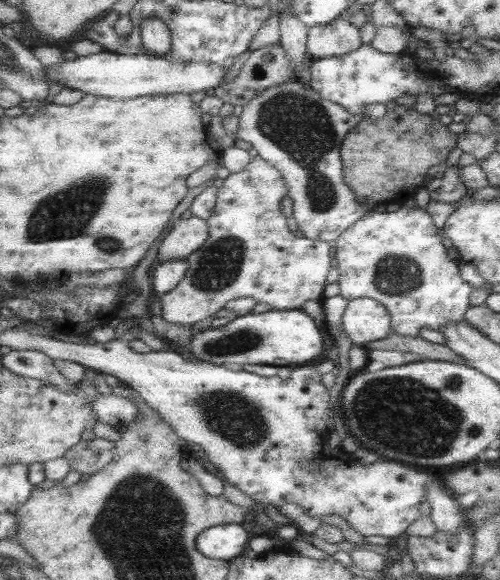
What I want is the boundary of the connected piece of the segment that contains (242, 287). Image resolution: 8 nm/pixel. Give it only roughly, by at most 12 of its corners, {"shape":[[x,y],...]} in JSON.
{"shape":[[250,157],[216,188],[205,241],[157,297],[187,327],[247,297],[322,299],[331,244],[287,228]]}

